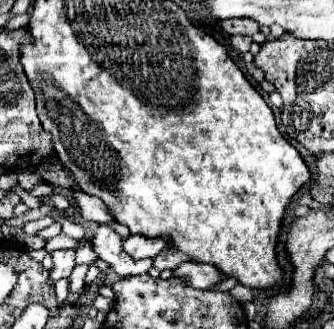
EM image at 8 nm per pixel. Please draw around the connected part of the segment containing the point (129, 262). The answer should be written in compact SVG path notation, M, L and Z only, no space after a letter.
M100 224L96 228L92 236L92 246L98 258L104 260L122 278L148 274L152 268L152 260L132 260L130 256L126 256L122 248L122 240L116 236L118 234L108 224Z

